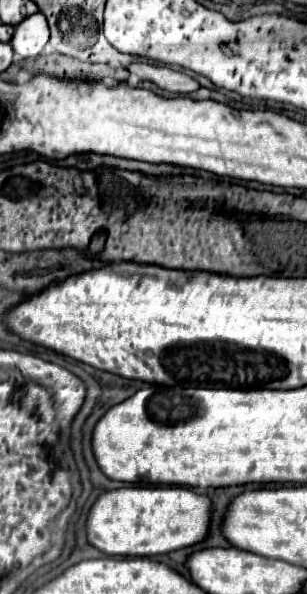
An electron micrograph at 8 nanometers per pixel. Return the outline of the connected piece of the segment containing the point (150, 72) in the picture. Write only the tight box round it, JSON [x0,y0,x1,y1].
[128,62,200,94]

